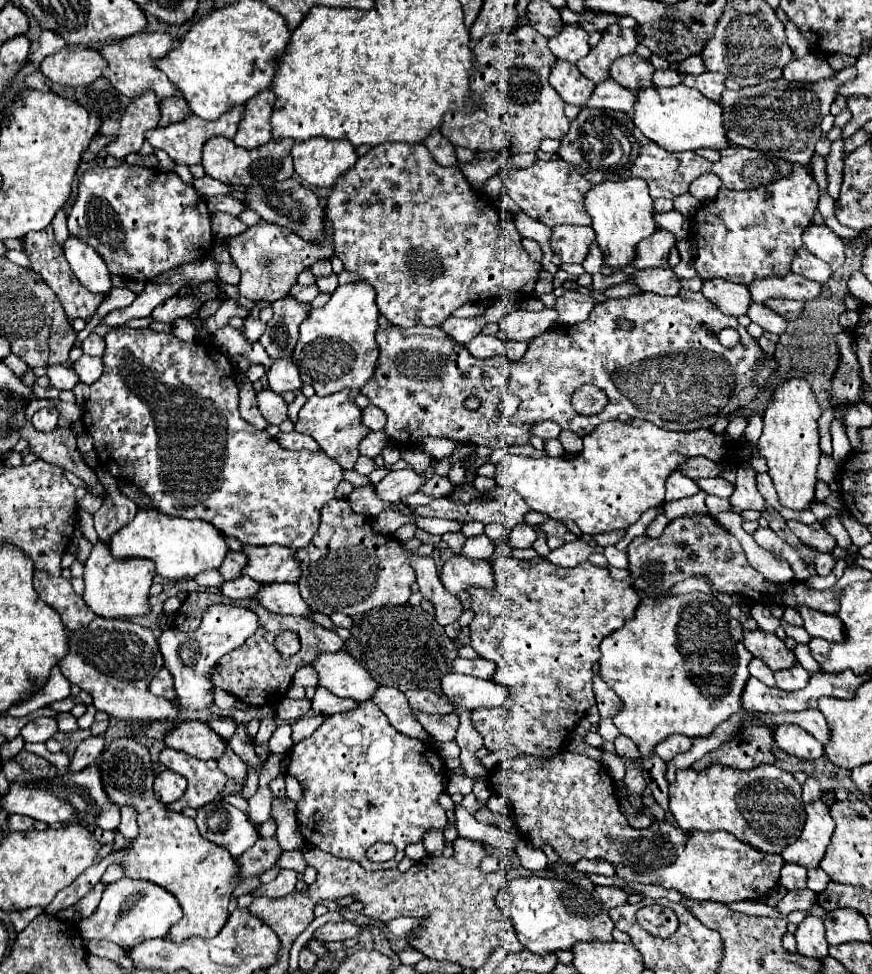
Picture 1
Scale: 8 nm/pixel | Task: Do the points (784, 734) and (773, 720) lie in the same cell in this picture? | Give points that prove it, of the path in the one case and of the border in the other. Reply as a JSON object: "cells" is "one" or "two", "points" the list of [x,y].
{"cells":"two","points":[[775,728],[783,723],[796,723],[825,746]]}

